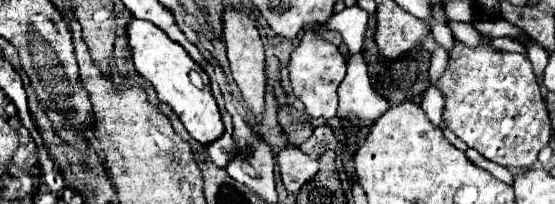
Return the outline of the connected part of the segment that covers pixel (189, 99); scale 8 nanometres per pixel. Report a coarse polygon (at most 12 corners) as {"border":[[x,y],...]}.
{"border":[[148,20],[126,26],[136,72],[204,146],[224,132],[206,72]]}

